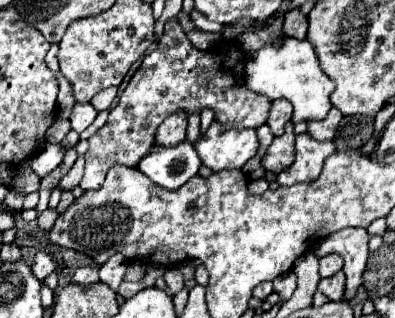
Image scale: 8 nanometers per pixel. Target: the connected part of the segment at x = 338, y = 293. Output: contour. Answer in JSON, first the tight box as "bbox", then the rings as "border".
{"bbox":[318,270,346,300],"border":[[[340,270],[330,278],[322,278],[320,284],[318,284],[318,290],[322,294],[326,294],[330,300],[344,300],[344,292],[346,292],[346,288],[344,288],[344,272]]]}

